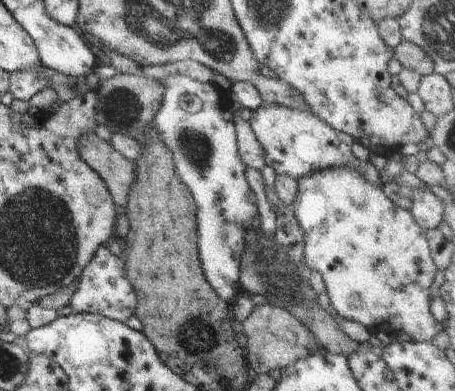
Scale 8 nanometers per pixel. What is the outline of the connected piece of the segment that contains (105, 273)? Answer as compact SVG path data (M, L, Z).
M105 244L99 246L77 281L78 286L68 304L73 313L97 313L122 323L135 314L138 297L127 280L126 262L115 256Z

